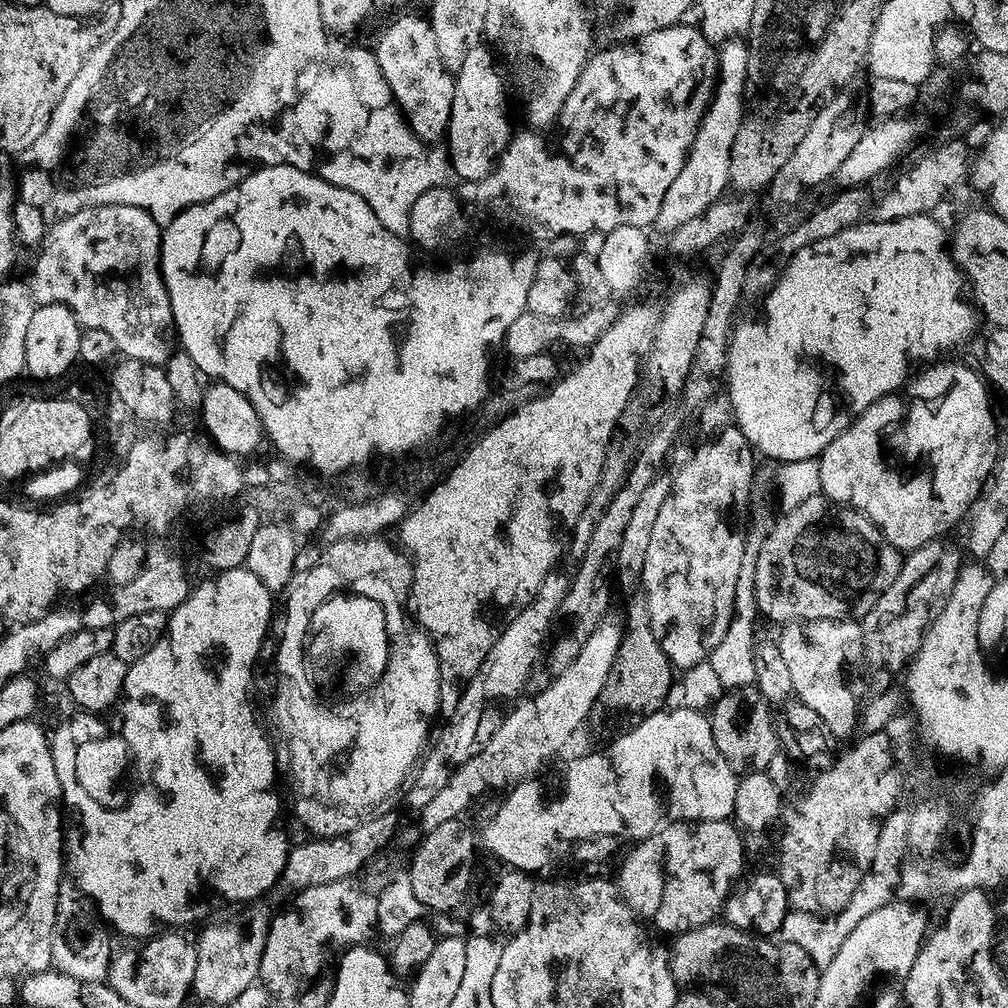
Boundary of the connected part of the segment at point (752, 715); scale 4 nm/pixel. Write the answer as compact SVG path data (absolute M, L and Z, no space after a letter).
M728 690L710 708L714 742L726 762L738 774L762 772L778 753L778 724L772 721L773 709L759 694L746 695L740 690Z

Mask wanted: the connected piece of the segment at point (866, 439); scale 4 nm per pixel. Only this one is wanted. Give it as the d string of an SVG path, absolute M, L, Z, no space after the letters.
M944 362L925 367L928 369L921 376L913 375L899 392L874 402L846 431L835 436L818 457L820 492L836 504L869 516L904 554L951 533L948 531L985 491L984 483L993 475L1002 448L996 441L996 416L988 401L990 389L983 375L975 367L940 363Z

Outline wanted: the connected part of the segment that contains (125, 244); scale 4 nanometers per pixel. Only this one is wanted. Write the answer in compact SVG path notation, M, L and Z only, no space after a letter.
M99 204L96 208L83 208L81 212L75 212L69 216L57 219L49 227L42 243L39 245L40 253L36 256L36 265L32 268L32 280L30 279L30 291L32 299L37 305L42 304L65 304L76 315L84 328L97 328L106 330L110 338L114 338L117 353L123 354L129 360L141 360L147 364L164 366L172 356L178 344L176 335L176 323L174 314L170 310L170 298L164 285L164 275L160 272L160 238L162 235L161 225L150 218L146 210L138 206L126 206L125 204Z

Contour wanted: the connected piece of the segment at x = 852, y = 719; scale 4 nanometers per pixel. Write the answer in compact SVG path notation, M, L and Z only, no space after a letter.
M805 620L789 624L781 632L778 643L790 670L795 699L810 706L833 737L850 735L858 728L858 708L856 712L856 692L848 685L848 667L863 657L863 627L856 620Z

